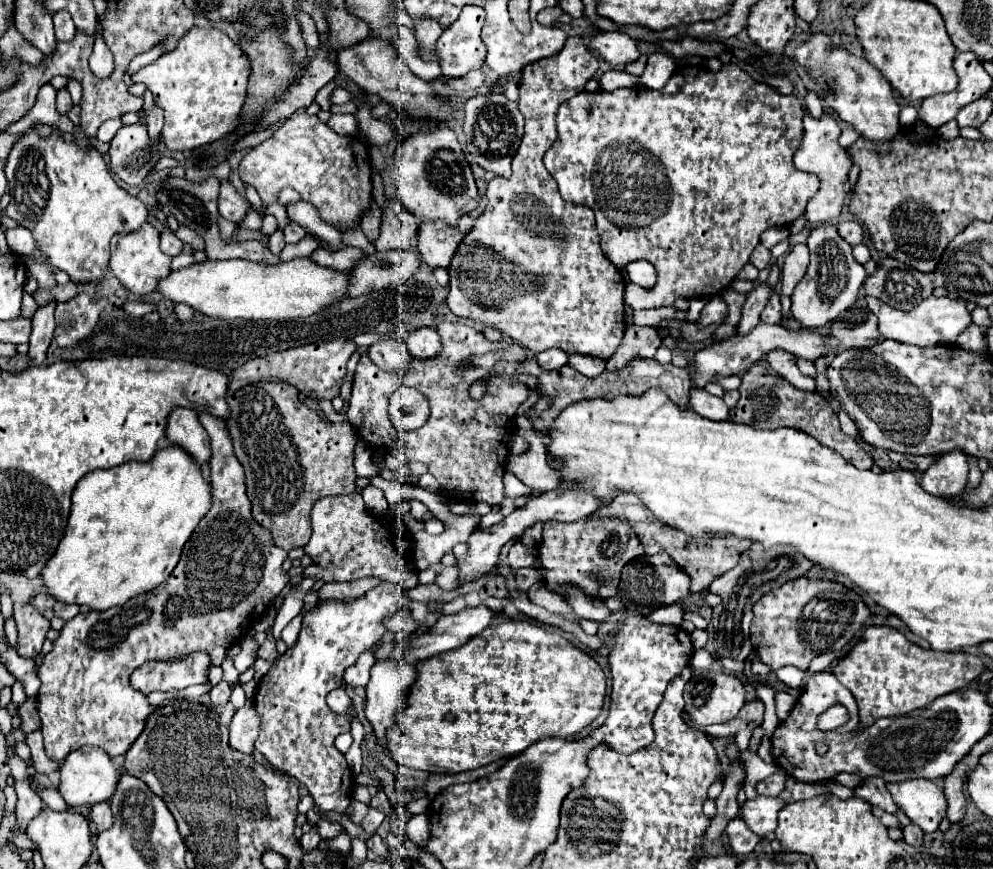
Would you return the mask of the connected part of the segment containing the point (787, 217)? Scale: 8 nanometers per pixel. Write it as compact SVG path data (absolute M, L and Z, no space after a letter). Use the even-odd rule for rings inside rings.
M735 63L723 65L723 69L717 73L713 73L705 67L699 67L699 65L685 67L685 73L687 73L687 79L679 71L673 73L669 83L661 91L637 85L637 87L629 87L629 89L617 89L613 93L583 91L583 93L571 97L558 109L556 124L559 137L553 143L553 147L545 153L545 167L559 183L561 197L565 201L583 203L595 211L597 231L601 237L601 249L609 257L609 261L617 267L625 267L631 261L645 259L655 267L657 283L653 289L647 290L634 283L625 287L625 303L631 305L633 309L673 305L675 299L679 299L679 297L693 299L693 297L719 295L719 291L727 289L733 283L735 275L749 263L749 255L757 247L761 233L773 225L791 225L797 217L801 217L805 213L809 199L817 195L819 185L821 185L817 175L799 171L793 165L793 153L797 151L797 147L801 145L801 139L803 139L803 115L805 115L801 101L793 93L783 95L777 89L769 87L767 83L755 81L747 71L743 71Z

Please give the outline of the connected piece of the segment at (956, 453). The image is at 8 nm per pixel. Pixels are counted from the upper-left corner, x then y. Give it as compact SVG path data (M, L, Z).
M953 449L935 459L935 463L923 473L921 487L939 497L957 497L965 491L969 477L969 455L961 449Z

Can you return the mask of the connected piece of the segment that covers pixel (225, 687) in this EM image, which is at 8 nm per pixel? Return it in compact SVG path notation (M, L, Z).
M221 681L219 685L215 685L215 687L211 689L209 697L211 697L211 703L213 703L213 705L223 705L223 703L227 703L229 697L231 697L231 685L229 685L227 681Z

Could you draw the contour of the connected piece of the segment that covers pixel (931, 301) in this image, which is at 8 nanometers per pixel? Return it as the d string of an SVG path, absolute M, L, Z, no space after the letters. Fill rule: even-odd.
M951 295L945 297L927 297L923 303L913 307L911 311L897 311L885 305L883 301L877 301L875 297L865 297L867 307L877 315L879 319L879 335L881 339L893 339L907 345L919 345L919 347L937 347L937 345L953 345L957 341L957 335L971 323L971 313L967 311L965 303L953 299Z

